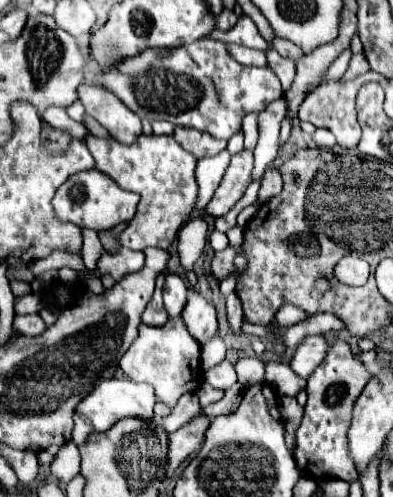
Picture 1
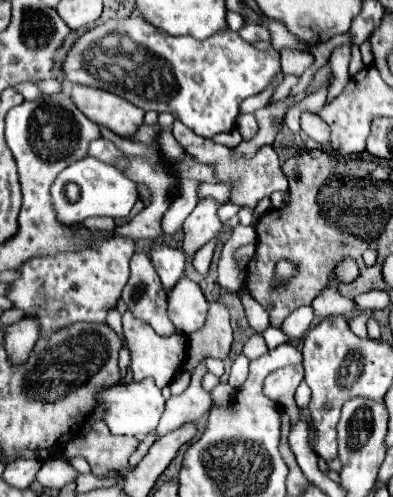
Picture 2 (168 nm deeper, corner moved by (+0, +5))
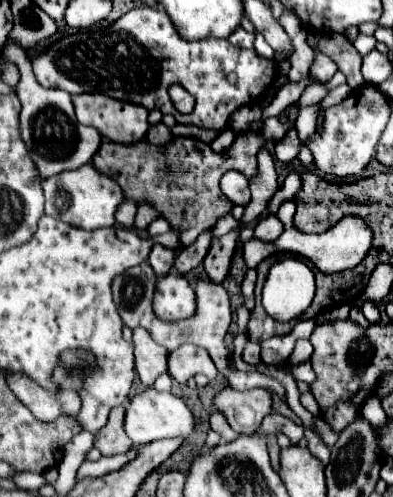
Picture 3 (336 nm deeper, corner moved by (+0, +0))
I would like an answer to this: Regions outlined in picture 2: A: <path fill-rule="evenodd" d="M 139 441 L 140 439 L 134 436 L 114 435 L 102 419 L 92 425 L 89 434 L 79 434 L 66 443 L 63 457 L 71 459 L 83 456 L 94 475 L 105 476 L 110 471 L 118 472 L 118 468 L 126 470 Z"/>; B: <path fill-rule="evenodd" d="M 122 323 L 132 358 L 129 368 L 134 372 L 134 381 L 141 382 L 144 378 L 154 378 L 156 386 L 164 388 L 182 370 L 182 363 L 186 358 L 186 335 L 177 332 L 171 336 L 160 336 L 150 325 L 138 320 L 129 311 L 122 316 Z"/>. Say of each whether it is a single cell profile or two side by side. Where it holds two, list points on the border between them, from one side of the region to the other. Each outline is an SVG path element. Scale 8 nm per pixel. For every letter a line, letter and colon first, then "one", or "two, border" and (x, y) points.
A: one
B: one

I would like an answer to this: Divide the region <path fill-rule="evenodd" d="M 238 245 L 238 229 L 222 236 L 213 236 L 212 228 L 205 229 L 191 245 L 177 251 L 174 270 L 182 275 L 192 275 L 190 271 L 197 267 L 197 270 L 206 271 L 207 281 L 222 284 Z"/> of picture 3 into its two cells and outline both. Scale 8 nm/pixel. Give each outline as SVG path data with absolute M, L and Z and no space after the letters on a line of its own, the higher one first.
M212 228L205 229L191 245L186 245L181 251L177 251L174 270L179 271L182 275L192 275L190 271L194 271L196 267L197 270L200 270L201 263L210 250L212 238Z
M238 229L226 235L213 236L210 250L201 263L201 271L206 271L208 275L207 281L222 284L229 272L230 261L238 245L240 245Z

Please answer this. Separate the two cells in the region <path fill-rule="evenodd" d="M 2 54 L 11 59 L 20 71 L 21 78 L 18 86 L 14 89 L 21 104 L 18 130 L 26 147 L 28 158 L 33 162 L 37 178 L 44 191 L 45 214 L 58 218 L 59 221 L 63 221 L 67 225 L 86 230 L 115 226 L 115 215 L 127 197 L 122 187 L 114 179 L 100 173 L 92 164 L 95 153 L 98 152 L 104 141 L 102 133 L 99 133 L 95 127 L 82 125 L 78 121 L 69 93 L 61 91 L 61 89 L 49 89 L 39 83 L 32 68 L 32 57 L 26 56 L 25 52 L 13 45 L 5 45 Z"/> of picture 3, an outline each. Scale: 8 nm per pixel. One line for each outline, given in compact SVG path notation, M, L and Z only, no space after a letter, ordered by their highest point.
M5 45L2 54L11 59L20 71L21 78L14 89L21 104L18 130L39 182L63 171L78 169L82 165L92 163L104 138L95 127L82 125L78 121L69 93L61 89L49 89L39 83L32 68L32 57L26 56L26 53L16 46Z
M94 164L63 171L40 183L45 198L45 214L67 225L86 230L115 226L115 215L126 200L122 187L111 177L100 173Z

